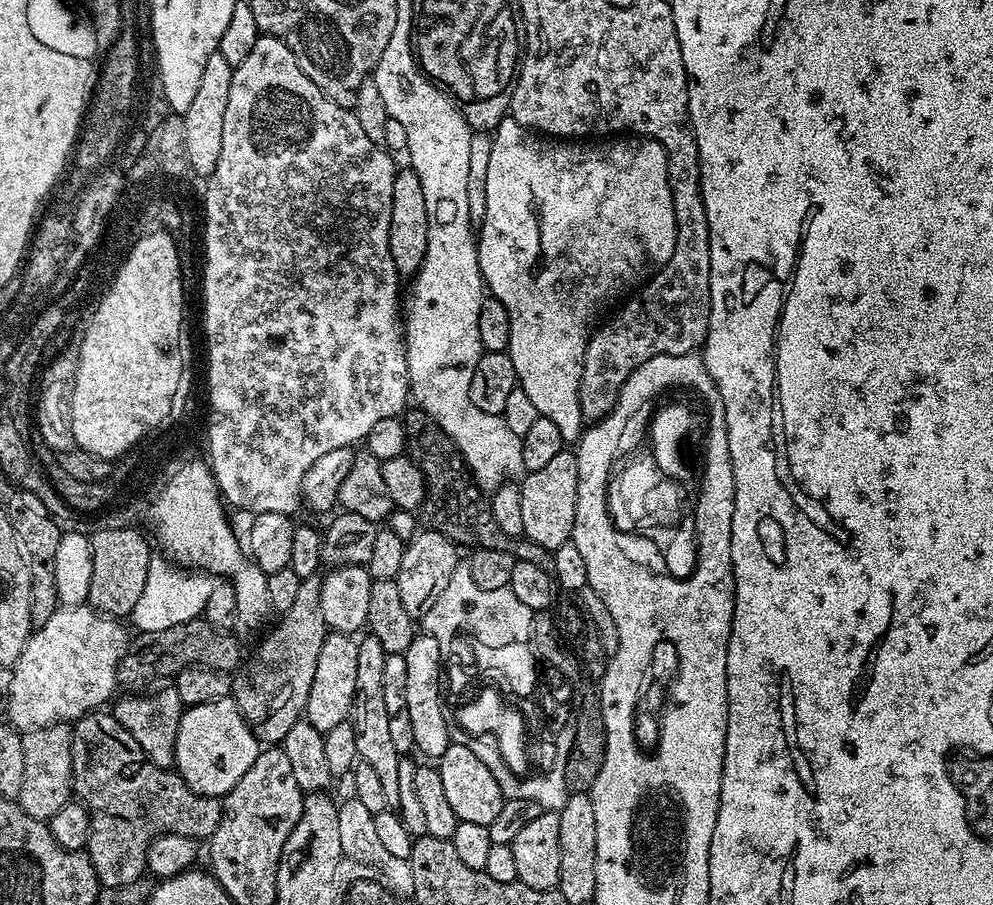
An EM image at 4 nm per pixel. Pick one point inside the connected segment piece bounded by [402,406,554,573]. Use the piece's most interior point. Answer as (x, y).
(454, 505)

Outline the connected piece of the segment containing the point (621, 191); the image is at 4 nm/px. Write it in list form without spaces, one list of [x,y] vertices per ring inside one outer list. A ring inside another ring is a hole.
[[[505,118],[491,133],[491,137],[492,161],[490,167],[486,169],[486,218],[482,225],[484,236],[482,232],[482,239],[478,244],[484,282],[487,291],[498,302],[502,302],[502,306],[506,306],[510,314],[510,342],[507,354],[514,362],[518,387],[526,390],[526,395],[530,398],[530,402],[534,402],[540,416],[550,418],[550,422],[554,422],[554,426],[562,430],[562,438],[565,442],[576,442],[579,441],[580,433],[586,427],[586,421],[580,409],[580,379],[584,355],[588,340],[592,337],[594,325],[601,319],[600,312],[607,313],[617,301],[651,280],[657,270],[666,266],[666,262],[670,262],[670,254],[674,254],[676,249],[674,198],[668,177],[666,150],[658,141],[651,138],[616,138],[611,142],[600,143],[569,142],[564,138],[541,138],[539,135],[529,134],[518,121],[511,118]]]

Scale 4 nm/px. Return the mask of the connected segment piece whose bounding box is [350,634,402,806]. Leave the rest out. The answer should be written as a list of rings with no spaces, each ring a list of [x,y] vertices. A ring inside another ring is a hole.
[[[364,634],[358,640],[358,682],[356,683],[356,698],[352,705],[350,719],[354,726],[354,734],[358,734],[358,754],[360,760],[370,762],[378,773],[386,802],[389,806],[399,805],[398,794],[398,762],[402,754],[394,750],[394,742],[390,738],[390,726],[386,715],[384,689],[384,667],[389,653],[385,652],[382,642],[371,634]]]

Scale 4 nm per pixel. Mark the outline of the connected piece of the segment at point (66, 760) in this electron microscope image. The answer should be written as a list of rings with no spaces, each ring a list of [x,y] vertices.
[[[67,723],[48,724],[44,728],[35,728],[33,732],[23,733],[22,754],[26,767],[18,797],[23,812],[47,822],[73,799],[71,744],[72,730]]]

